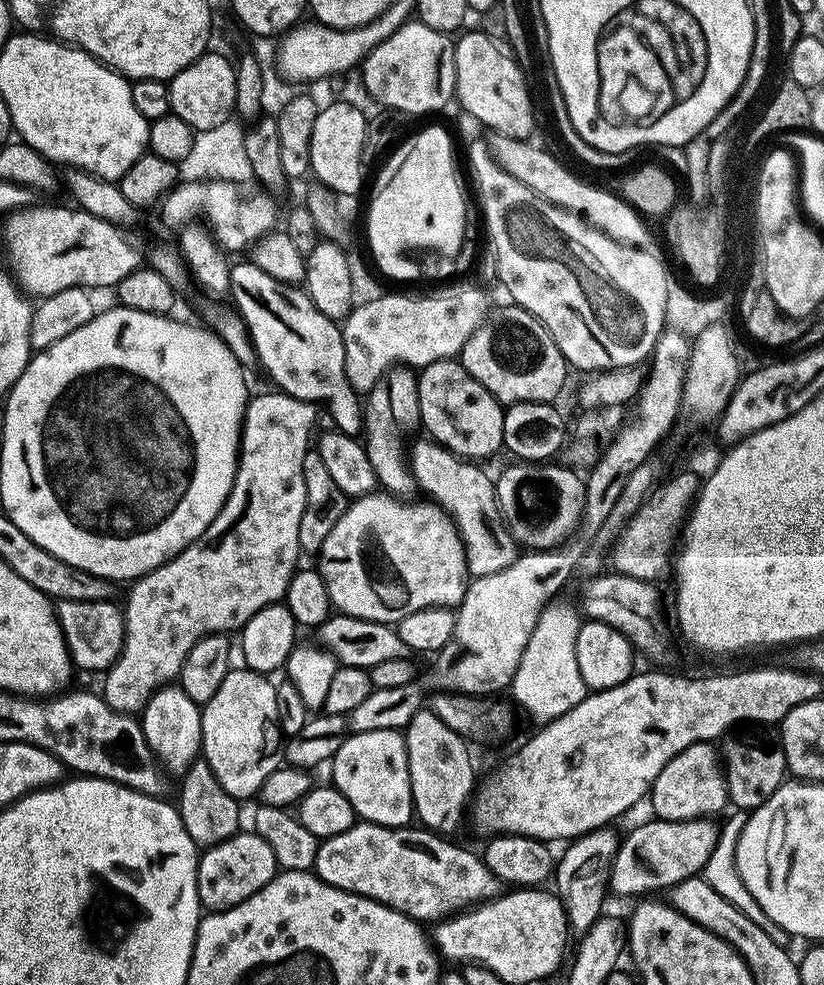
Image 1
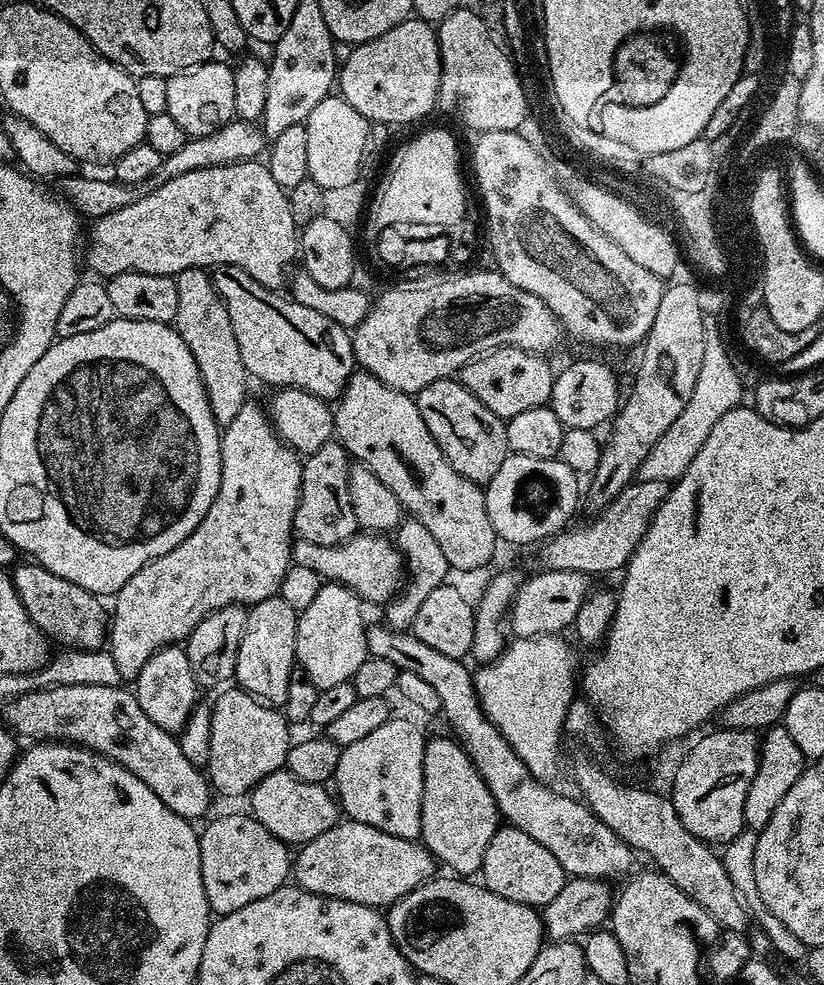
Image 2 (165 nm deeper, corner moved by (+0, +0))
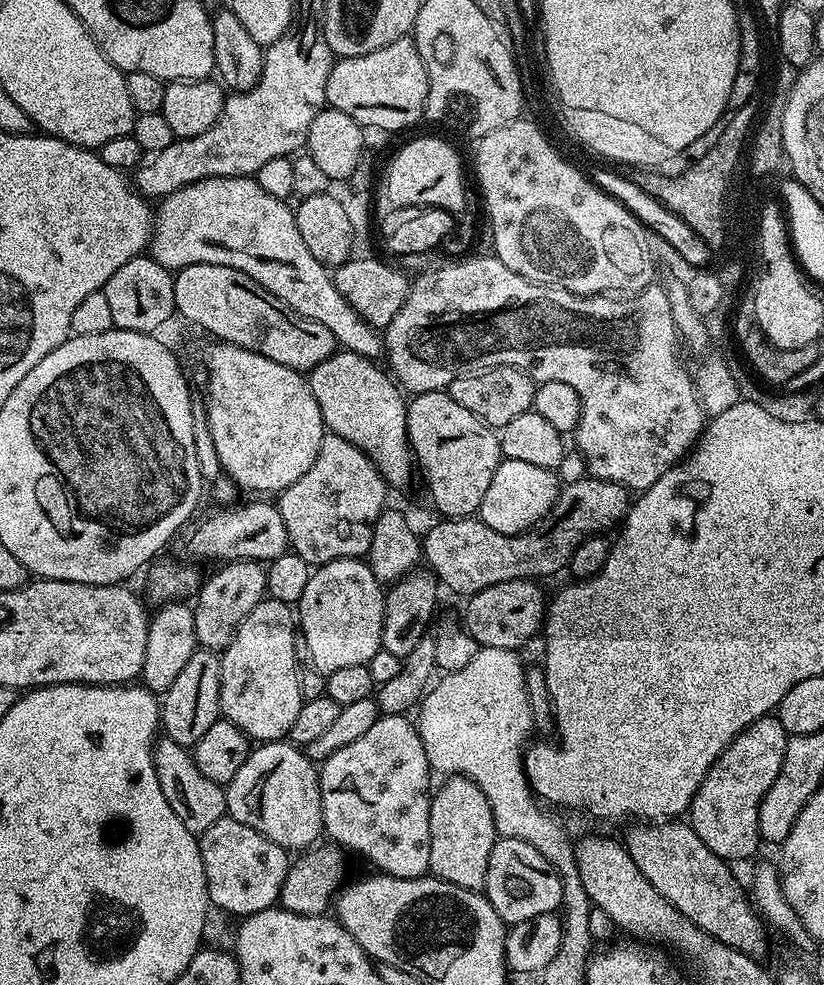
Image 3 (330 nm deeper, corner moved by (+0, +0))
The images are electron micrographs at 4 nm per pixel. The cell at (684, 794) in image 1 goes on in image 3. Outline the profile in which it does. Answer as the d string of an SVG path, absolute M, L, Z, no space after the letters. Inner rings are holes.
M775 714L758 718L732 739L706 774L702 786L698 786L692 799L690 823L698 838L722 859L729 862L748 860L755 854L756 847L761 847L758 810L762 798L770 786L774 786L778 770L782 770L788 737Z

